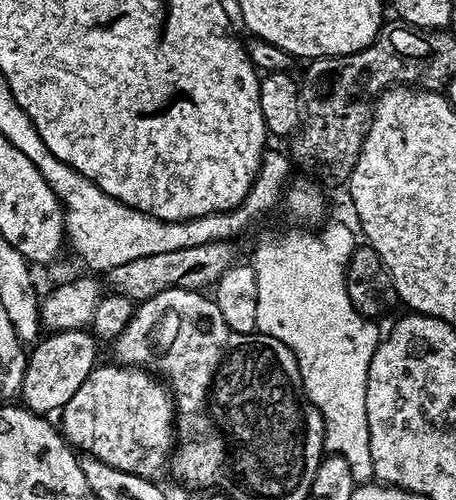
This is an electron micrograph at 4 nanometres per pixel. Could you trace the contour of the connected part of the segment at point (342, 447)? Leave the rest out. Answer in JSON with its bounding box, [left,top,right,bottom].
[254,221,382,483]

